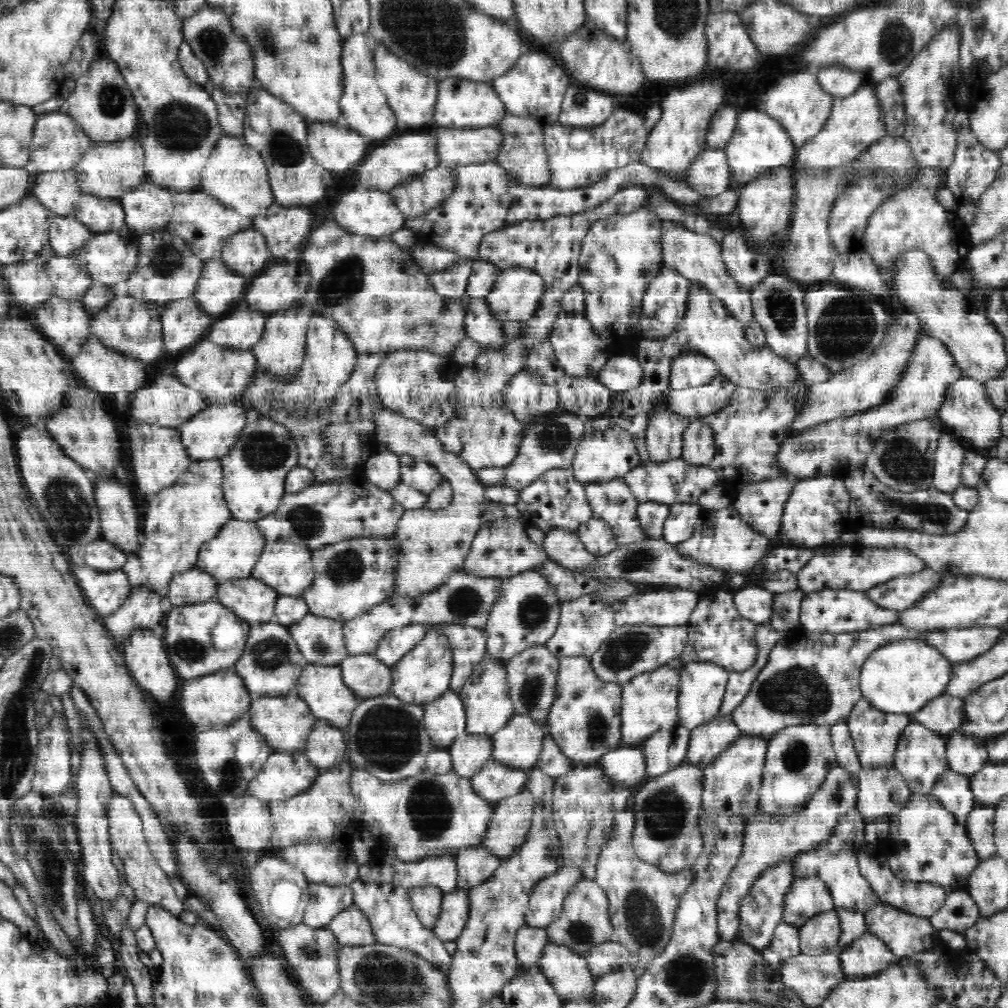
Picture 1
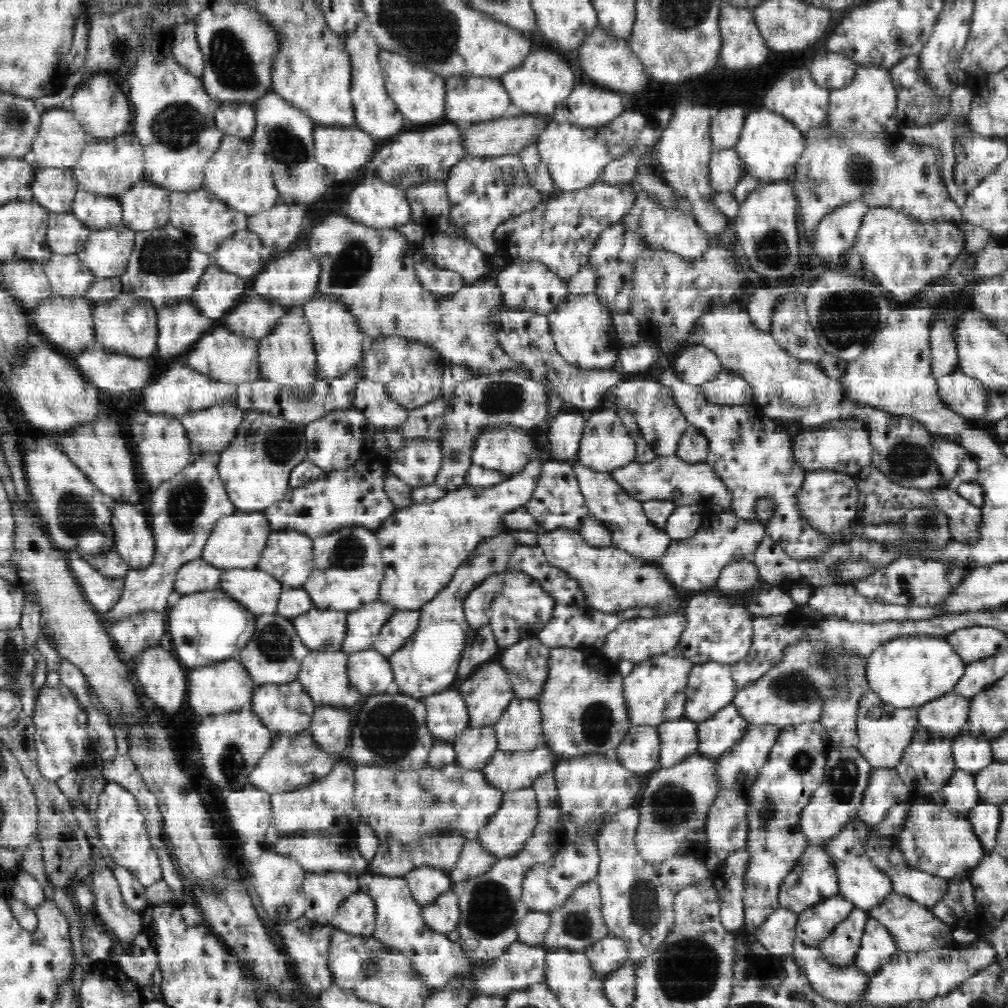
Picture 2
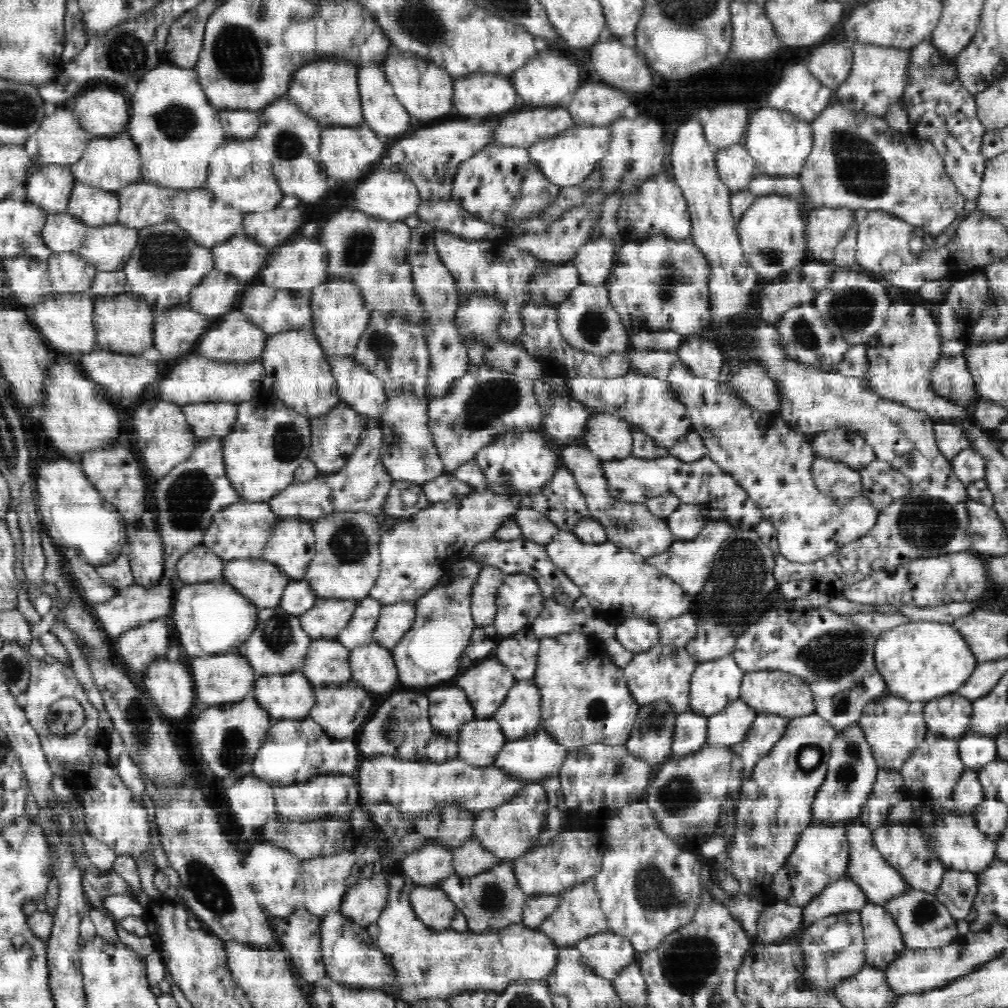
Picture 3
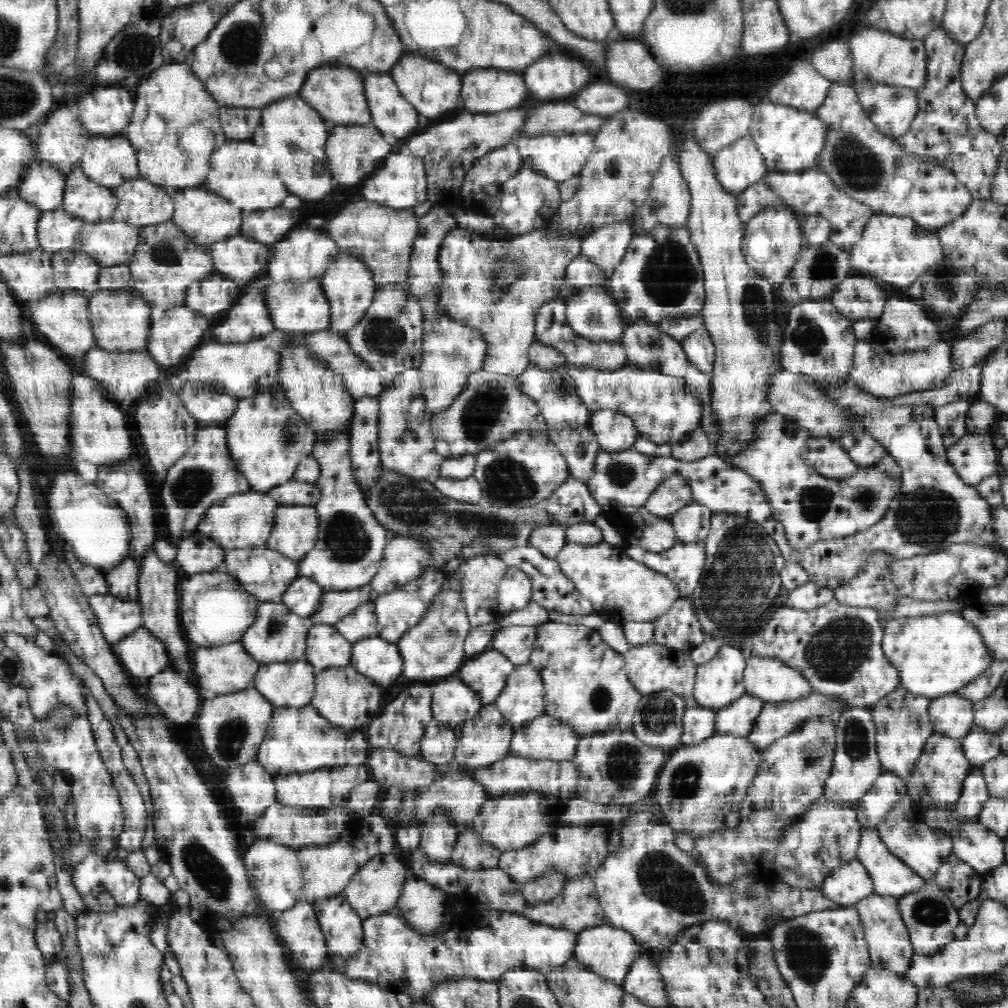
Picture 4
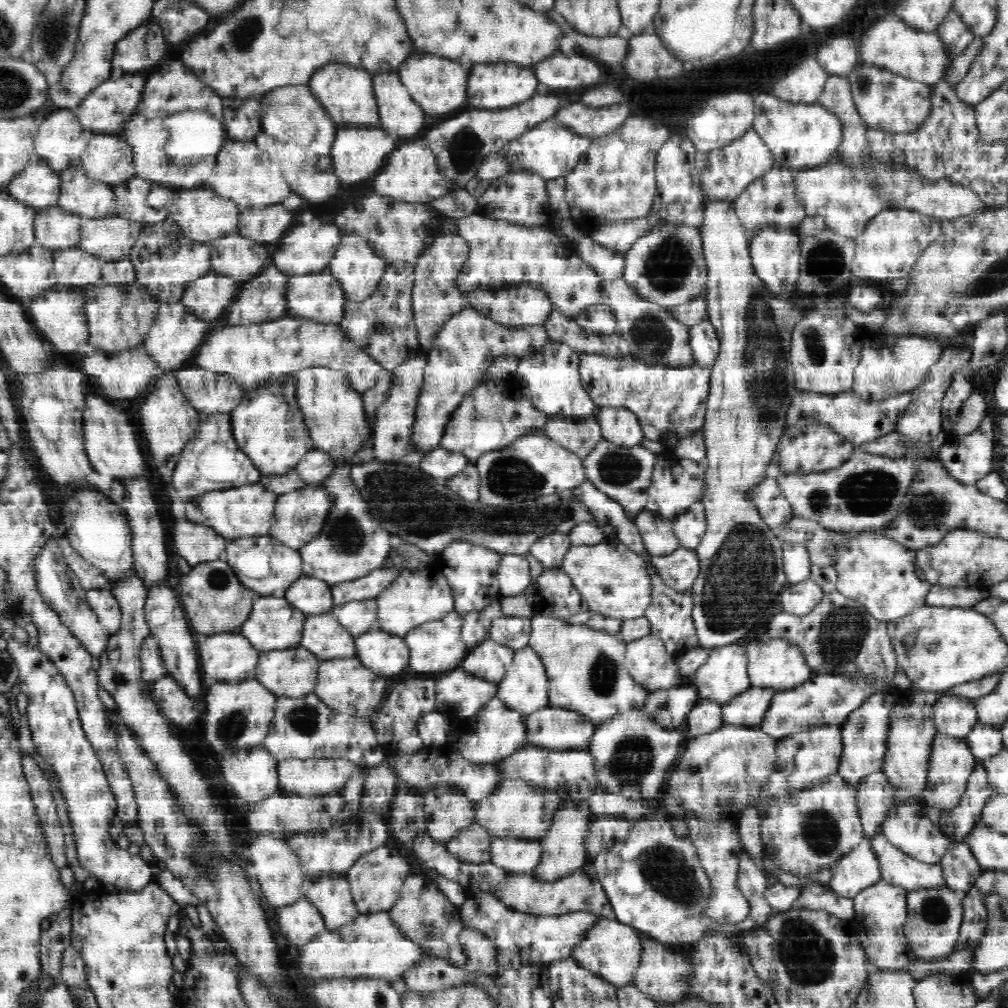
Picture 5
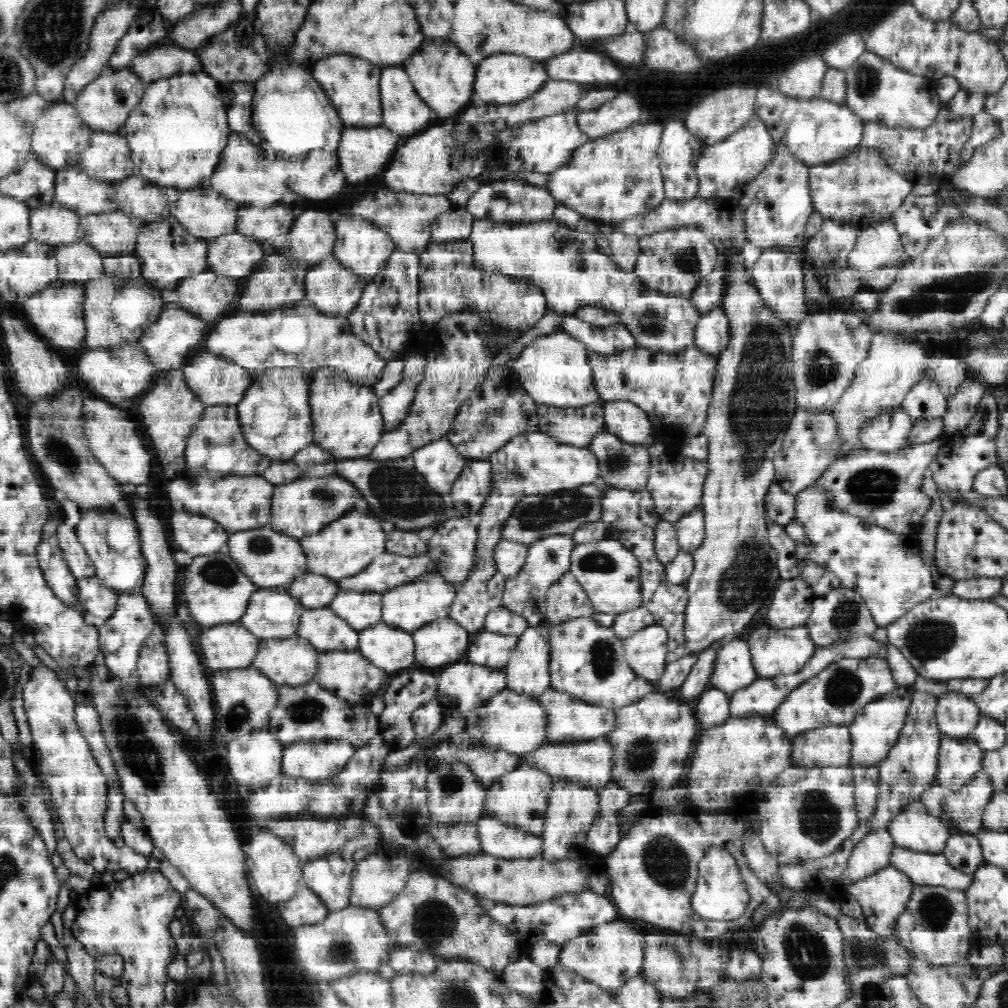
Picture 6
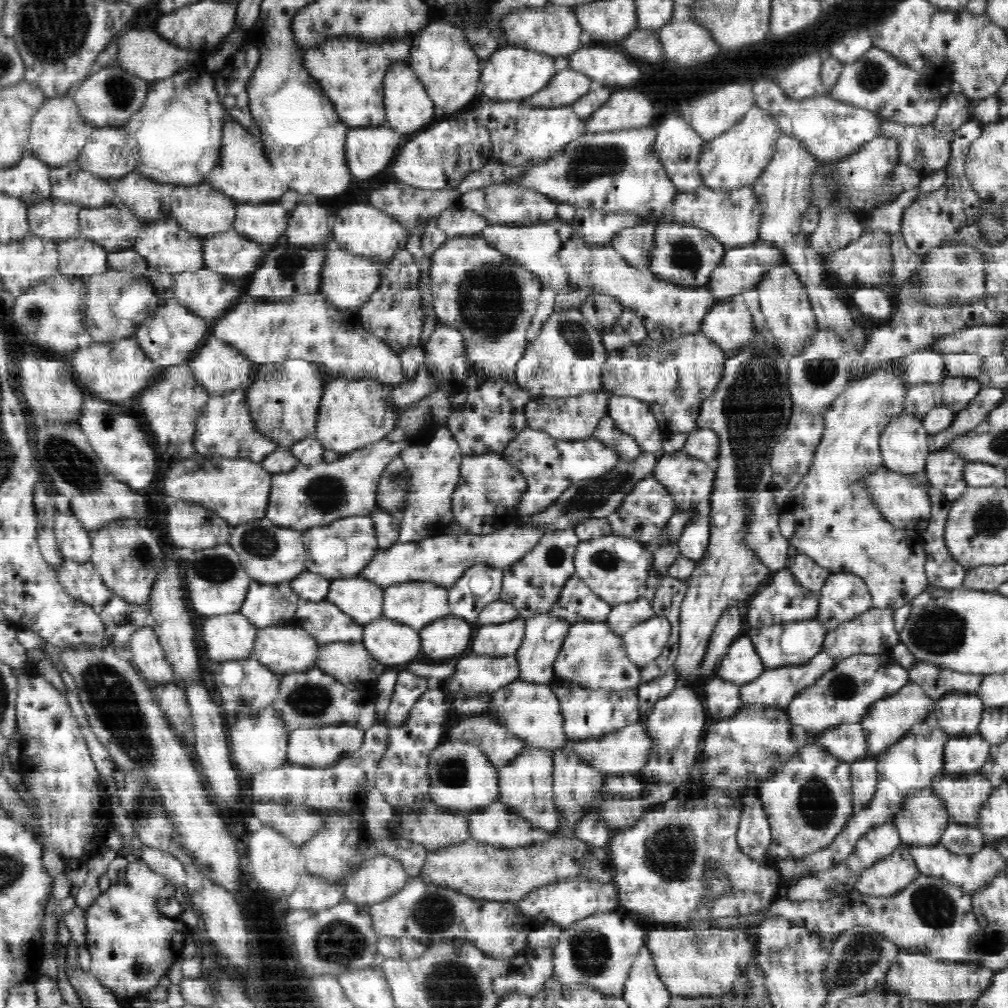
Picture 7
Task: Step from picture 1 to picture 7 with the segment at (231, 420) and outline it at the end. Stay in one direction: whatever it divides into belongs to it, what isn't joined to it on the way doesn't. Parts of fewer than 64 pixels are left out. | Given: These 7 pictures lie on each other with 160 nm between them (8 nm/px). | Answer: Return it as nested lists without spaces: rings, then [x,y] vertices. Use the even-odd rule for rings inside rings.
[[[208,336],[208,340],[203,344],[194,354],[194,358],[188,360],[188,367],[194,372],[195,382],[203,386],[211,396],[228,394],[234,390],[248,390],[257,378],[257,365],[237,348],[215,336]]]

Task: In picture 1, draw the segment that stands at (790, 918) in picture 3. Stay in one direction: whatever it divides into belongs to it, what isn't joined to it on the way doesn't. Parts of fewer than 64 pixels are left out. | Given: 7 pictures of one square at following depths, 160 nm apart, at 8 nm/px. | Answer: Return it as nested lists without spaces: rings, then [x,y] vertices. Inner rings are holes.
[[[780,922],[775,928],[772,942],[758,951],[768,964],[778,968],[786,959],[801,953],[799,928],[785,922]]]

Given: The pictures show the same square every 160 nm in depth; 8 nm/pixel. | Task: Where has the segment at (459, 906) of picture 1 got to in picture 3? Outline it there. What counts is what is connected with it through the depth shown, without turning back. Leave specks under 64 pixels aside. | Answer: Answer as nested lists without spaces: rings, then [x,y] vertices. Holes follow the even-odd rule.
[[[413,884],[410,902],[416,916],[430,929],[442,931],[451,928],[456,908],[442,889]]]

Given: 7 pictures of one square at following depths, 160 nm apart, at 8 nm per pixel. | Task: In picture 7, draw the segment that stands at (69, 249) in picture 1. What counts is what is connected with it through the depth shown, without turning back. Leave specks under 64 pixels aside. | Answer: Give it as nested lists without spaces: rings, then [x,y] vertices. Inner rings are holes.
[[[53,197],[28,207],[29,231],[48,240],[64,241],[79,236],[79,212],[81,208],[72,202],[60,201]]]

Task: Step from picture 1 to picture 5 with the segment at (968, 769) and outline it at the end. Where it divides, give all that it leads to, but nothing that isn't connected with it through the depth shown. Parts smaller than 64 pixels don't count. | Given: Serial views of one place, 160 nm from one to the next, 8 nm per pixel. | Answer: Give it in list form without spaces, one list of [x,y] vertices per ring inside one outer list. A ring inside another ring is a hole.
[[[978,723],[964,740],[969,744],[970,751],[978,762],[999,754],[1004,749],[1000,728],[989,725]]]

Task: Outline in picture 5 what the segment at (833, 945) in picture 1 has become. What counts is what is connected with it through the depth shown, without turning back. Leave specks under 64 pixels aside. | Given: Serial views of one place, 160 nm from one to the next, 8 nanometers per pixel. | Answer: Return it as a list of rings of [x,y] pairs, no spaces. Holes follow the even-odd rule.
[[[872,837],[862,838],[862,842],[846,854],[832,872],[828,888],[846,898],[856,898],[858,892],[878,882],[881,868]]]

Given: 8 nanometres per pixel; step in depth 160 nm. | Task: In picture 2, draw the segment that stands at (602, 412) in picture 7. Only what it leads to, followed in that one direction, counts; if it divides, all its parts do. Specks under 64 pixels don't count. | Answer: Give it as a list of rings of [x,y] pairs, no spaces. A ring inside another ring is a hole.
[[[577,459],[572,461],[580,490],[585,498],[585,505],[590,512],[589,517],[600,521],[611,534],[611,544],[620,550],[625,550],[634,557],[643,558],[647,562],[657,563],[667,548],[674,541],[662,528],[654,526],[644,513],[642,503],[636,500],[620,486],[611,473],[590,470],[582,466]]]

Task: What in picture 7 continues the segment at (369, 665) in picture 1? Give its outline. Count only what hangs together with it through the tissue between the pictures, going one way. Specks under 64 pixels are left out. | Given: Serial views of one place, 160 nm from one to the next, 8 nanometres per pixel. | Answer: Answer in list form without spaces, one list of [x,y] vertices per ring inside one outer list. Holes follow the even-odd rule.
[[[380,617],[364,625],[364,643],[370,656],[382,664],[404,664],[421,654],[419,629]]]

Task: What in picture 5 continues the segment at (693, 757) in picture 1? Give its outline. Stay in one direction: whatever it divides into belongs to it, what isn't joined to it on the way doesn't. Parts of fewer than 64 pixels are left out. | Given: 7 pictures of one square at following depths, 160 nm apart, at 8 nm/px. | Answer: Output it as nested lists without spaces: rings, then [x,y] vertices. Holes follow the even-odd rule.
[[[750,687],[722,705],[724,724],[759,727],[769,710],[776,690],[769,687]]]

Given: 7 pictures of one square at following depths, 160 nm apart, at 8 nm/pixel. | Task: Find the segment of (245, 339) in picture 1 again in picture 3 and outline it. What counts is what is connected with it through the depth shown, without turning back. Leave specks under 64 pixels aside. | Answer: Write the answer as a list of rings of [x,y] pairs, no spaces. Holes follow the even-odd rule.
[[[259,281],[252,286],[240,304],[240,312],[249,318],[250,322],[257,323],[262,332],[273,335],[284,331],[300,329],[311,330],[313,308],[311,289],[279,289],[272,286],[264,286]]]

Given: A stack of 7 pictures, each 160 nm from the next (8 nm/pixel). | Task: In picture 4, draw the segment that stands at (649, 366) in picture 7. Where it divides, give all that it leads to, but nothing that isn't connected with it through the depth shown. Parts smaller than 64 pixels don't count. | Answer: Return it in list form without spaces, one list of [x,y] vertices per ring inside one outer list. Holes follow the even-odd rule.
[[[628,362],[619,370],[598,370],[594,367],[569,365],[577,395],[593,411],[612,409],[629,416],[641,436],[656,444],[680,442],[701,424],[704,408],[700,398],[681,376],[664,375],[660,371],[645,370]]]

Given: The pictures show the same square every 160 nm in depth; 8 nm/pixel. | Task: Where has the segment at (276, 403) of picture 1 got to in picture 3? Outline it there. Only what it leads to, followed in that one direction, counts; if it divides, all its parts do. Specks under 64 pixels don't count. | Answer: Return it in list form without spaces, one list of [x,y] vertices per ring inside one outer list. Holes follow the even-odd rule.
[[[329,278],[311,289],[313,319],[311,331],[320,343],[324,354],[349,355],[354,357],[356,344],[371,318],[369,308],[362,299],[361,289],[353,280]]]

